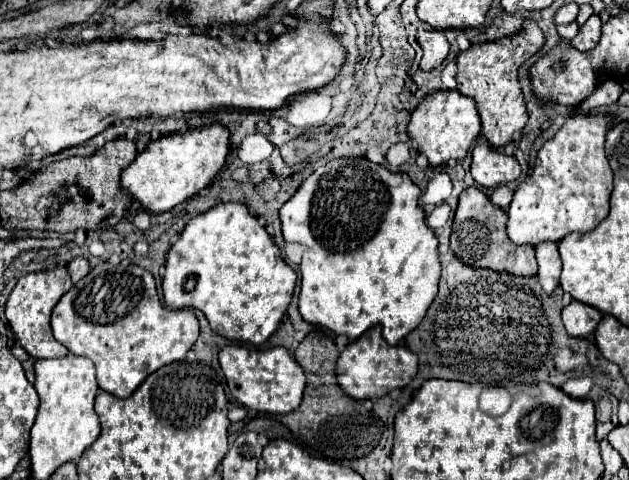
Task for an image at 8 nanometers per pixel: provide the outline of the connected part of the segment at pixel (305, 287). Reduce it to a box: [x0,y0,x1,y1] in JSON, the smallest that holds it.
[280,158,440,344]

